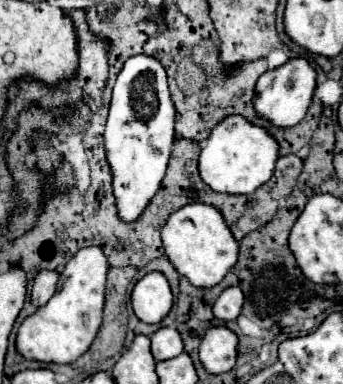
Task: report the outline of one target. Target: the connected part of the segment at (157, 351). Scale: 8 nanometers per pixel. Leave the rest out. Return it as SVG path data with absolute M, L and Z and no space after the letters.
M164 326L158 332L154 332L154 336L152 336L152 354L158 362L174 358L182 352L184 352L184 342L182 342L180 332L176 328Z

